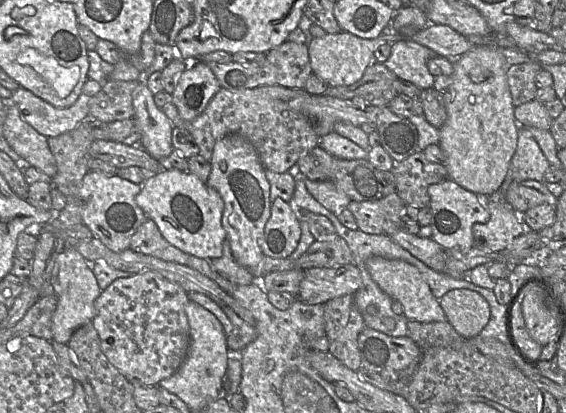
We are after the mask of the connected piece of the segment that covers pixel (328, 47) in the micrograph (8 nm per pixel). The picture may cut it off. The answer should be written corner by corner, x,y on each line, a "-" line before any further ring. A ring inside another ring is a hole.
388,25
377,39
363,39
344,31
313,38
308,46
312,73
329,87
352,85
361,79
365,70
374,62
375,50
382,43
390,41
390,35

